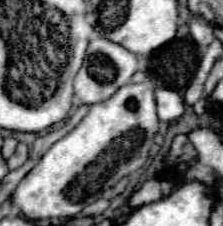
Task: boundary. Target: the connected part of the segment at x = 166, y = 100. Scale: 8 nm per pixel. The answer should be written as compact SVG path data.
M156 88L156 102L158 102L158 118L160 122L174 124L184 114L184 102L178 92L168 88Z

